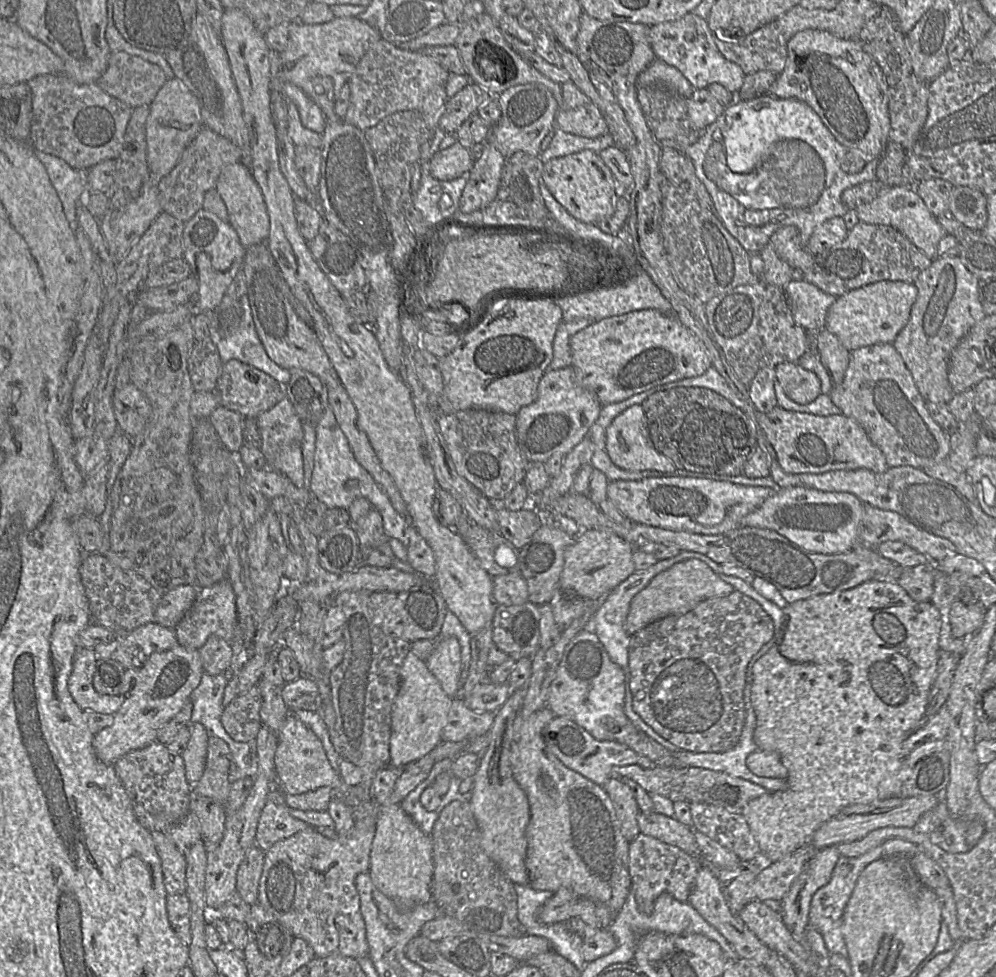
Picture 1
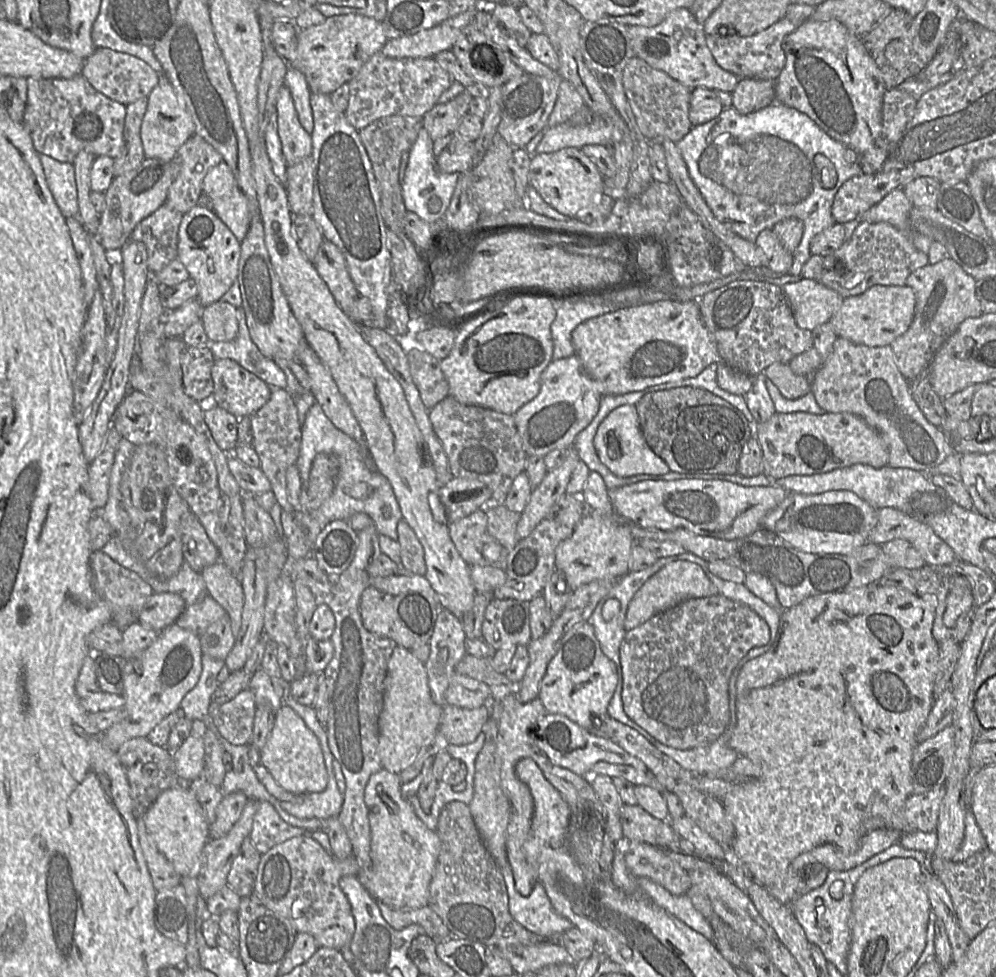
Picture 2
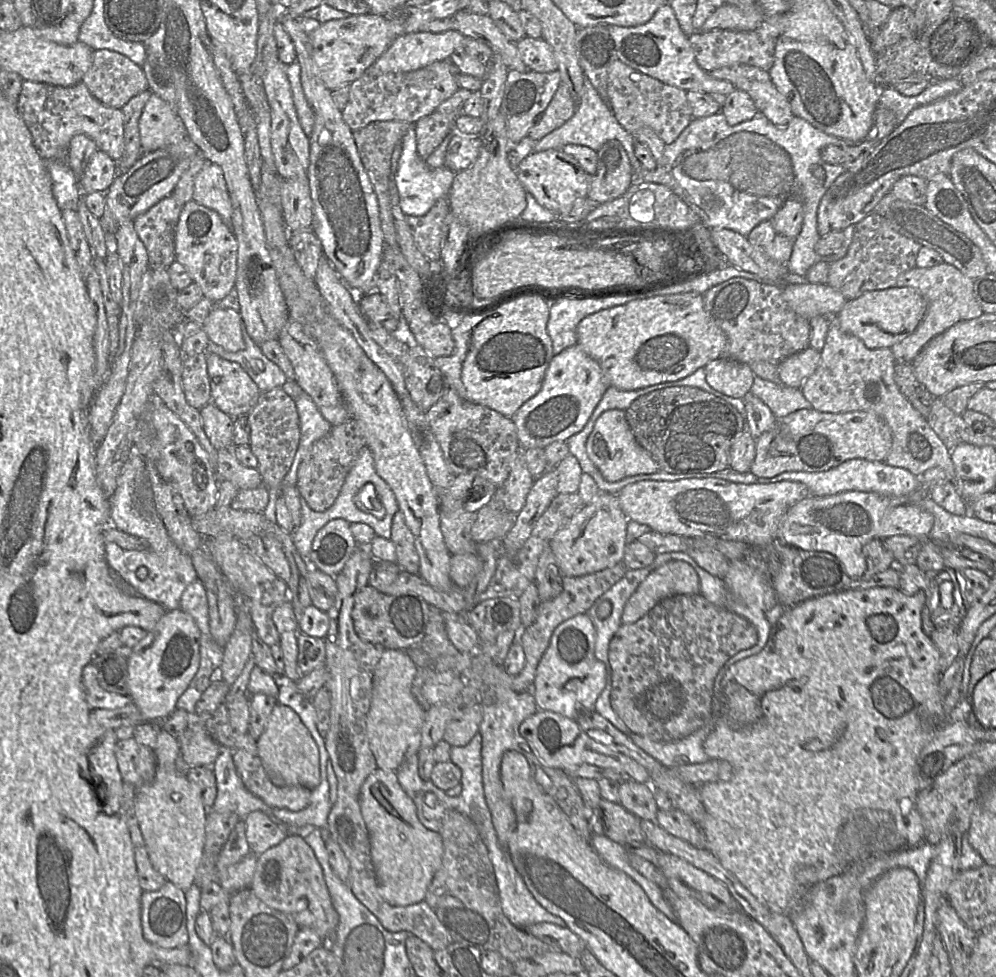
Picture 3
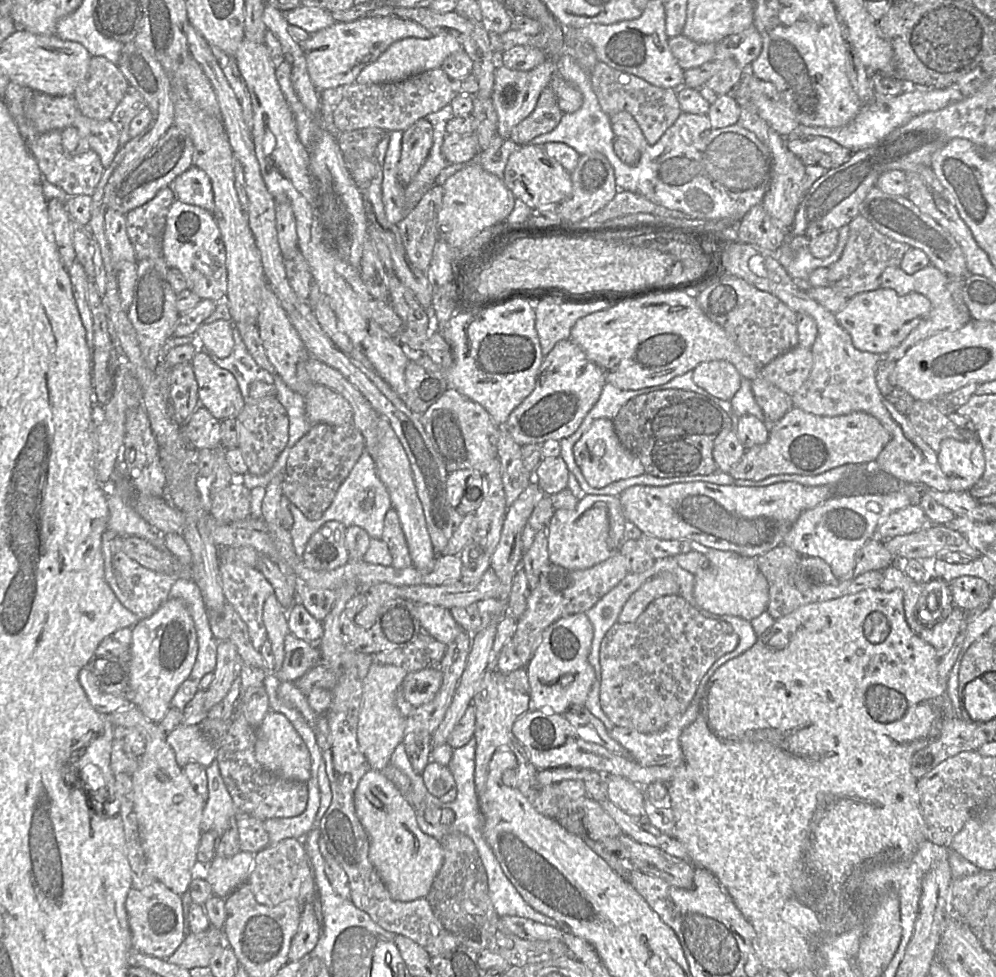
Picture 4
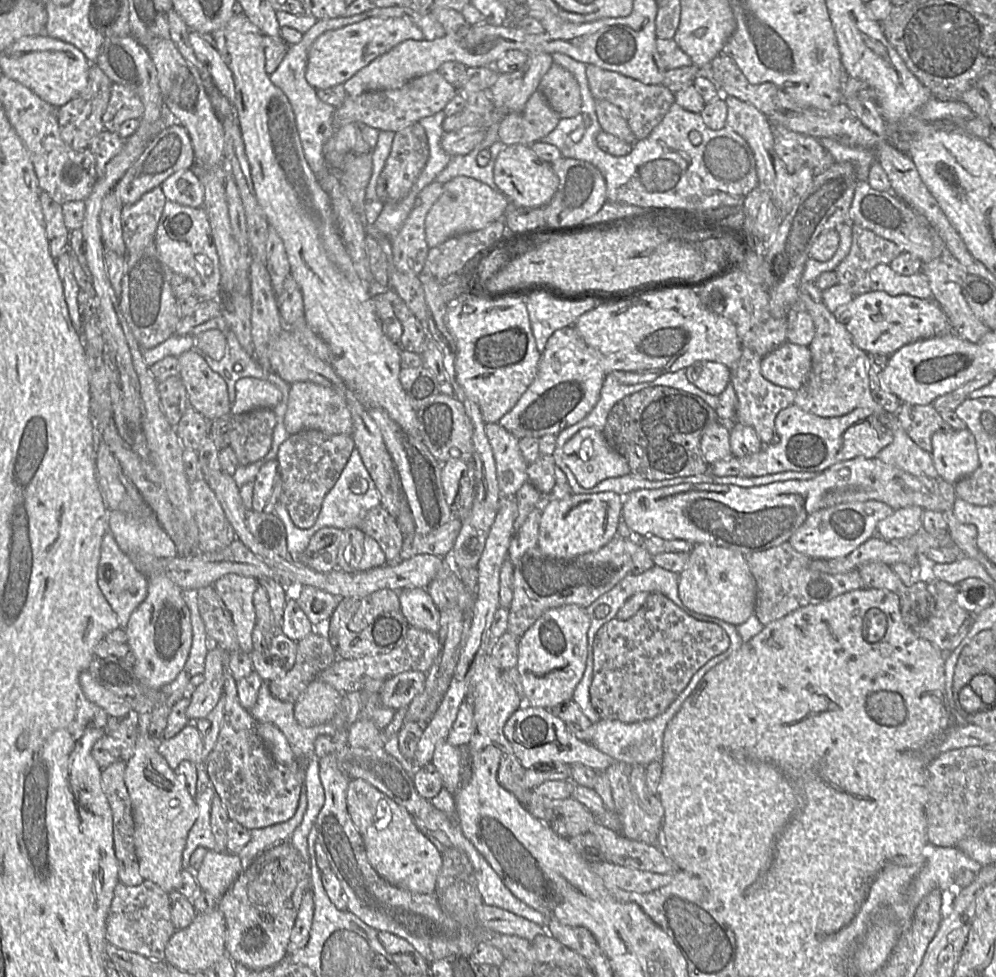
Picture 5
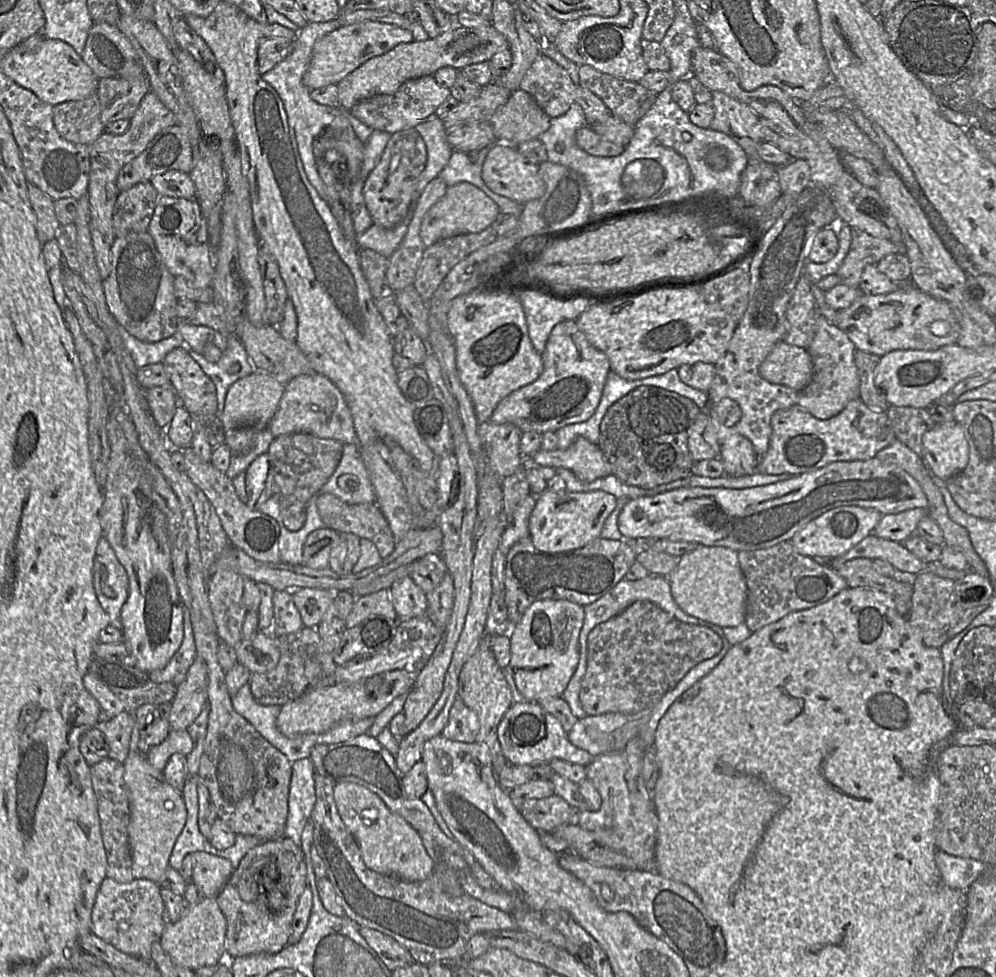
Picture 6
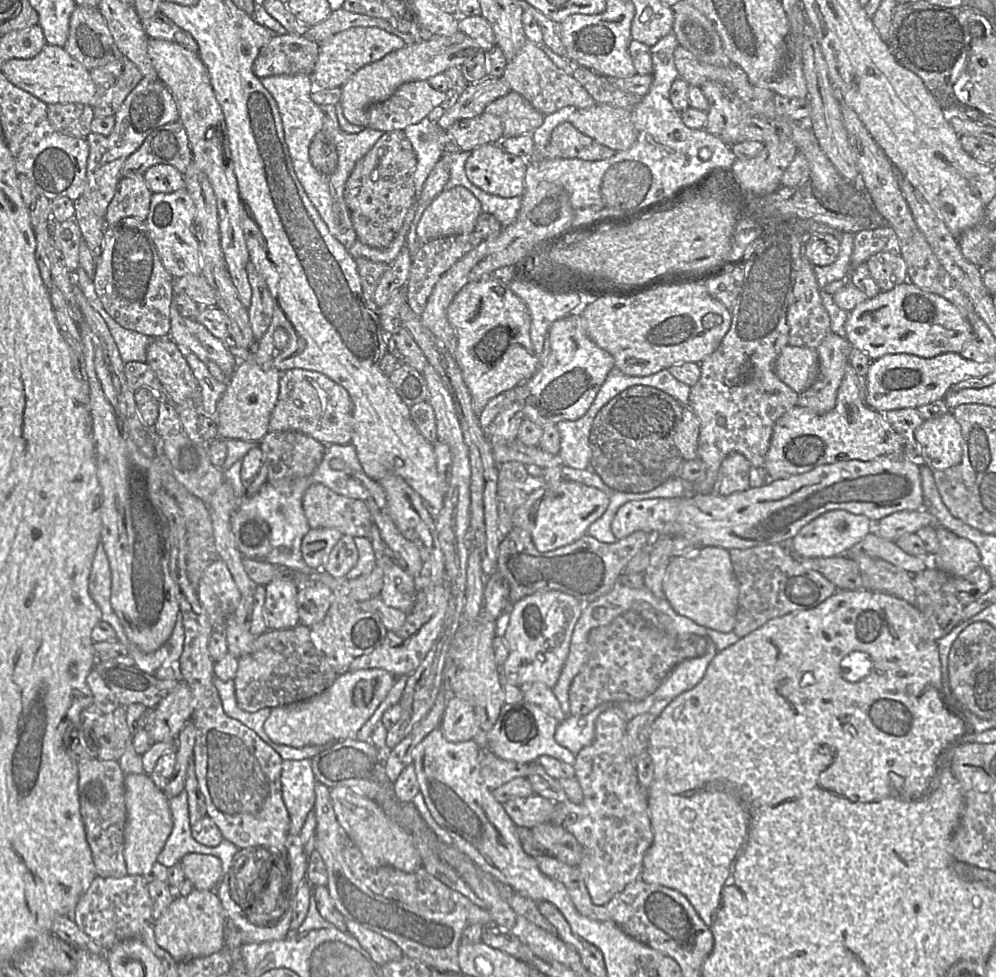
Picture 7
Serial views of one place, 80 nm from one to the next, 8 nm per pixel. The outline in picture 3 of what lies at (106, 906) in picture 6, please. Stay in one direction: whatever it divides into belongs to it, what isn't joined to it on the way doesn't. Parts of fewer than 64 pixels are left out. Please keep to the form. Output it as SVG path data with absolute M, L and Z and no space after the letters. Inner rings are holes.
M166 882L157 891L141 896L141 926L143 937L166 949L187 945L185 891Z

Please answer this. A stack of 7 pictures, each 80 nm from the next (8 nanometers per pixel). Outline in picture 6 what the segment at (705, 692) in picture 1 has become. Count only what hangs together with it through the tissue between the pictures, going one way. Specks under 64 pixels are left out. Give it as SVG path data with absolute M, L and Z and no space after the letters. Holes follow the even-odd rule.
M638 601L609 621L597 625L588 636L588 663L579 699L587 715L636 714L657 705L697 664L718 654L722 638L707 627L681 622L650 601Z

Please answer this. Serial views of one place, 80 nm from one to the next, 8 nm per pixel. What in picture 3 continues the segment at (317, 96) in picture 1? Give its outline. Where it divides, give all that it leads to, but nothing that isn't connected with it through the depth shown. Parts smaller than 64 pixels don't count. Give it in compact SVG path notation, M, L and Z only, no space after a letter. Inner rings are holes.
M369 13L321 23L308 34L318 78L329 90L350 85L375 63L400 35L401 27L384 16Z

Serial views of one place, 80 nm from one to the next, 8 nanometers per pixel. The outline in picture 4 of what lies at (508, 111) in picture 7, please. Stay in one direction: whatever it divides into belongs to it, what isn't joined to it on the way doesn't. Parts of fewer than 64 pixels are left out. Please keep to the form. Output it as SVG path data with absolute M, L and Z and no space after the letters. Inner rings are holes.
M550 87L540 94L534 110L511 131L509 139L517 145L529 144L535 137L546 134L557 127L563 112Z

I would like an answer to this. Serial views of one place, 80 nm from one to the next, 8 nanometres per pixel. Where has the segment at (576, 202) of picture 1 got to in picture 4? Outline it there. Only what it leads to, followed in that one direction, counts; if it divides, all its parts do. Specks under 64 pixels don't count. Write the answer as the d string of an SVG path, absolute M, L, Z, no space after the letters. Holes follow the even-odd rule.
M518 145L508 158L502 179L515 198L531 209L545 204L560 204L572 192L571 172L550 157L543 145Z

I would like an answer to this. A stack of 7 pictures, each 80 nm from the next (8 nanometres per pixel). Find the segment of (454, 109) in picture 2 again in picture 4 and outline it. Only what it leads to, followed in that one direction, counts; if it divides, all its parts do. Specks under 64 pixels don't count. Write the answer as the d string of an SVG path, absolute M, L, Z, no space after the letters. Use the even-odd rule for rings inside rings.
M419 119L403 131L401 156L397 166L399 183L408 186L427 159L433 145L433 127L426 119Z

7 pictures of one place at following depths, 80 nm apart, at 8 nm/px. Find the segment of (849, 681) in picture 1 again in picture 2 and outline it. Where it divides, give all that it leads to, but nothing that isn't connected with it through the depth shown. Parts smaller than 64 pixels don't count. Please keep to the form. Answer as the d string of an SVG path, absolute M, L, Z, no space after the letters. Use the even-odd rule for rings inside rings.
M878 582L860 588L850 589L844 592L812 596L789 609L782 610L777 636L771 647L764 654L747 661L741 668L736 667L736 669L734 670L729 682L729 707L731 714L731 736L729 740L729 746L733 750L735 750L739 756L746 756L754 764L759 765L761 768L761 775L760 777L751 781L735 783L731 792L729 792L722 800L722 805L724 807L726 815L735 827L735 839L729 851L731 857L744 868L746 874L755 884L765 889L768 889L773 885L780 885L783 879L786 877L788 866L792 862L792 860L800 854L810 851L819 845L831 843L839 847L845 855L851 855L858 850L861 839L873 830L880 828L890 828L899 830L902 832L902 834L910 833L915 830L905 820L903 809L906 800L910 795L912 795L911 762L913 759L914 751L919 744L917 741L917 734L925 724L934 704L933 688L938 672L939 661L938 643L932 635L936 607L937 598L933 594L917 595L903 588L882 585Z

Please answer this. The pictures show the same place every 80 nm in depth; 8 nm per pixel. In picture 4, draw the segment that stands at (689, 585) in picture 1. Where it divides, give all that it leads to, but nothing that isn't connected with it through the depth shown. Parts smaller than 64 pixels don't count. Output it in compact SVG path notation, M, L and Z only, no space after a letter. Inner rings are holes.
M663 572L647 580L632 594L618 617L618 623L632 623L639 618L655 599L666 595L678 594L679 585L674 575L669 572Z

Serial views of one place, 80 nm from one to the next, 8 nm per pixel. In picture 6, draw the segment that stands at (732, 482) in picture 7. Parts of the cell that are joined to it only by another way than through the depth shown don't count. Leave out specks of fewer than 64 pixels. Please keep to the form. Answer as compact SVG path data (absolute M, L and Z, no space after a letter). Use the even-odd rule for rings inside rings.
M732 435L721 447L719 458L725 473L730 477L742 477L756 472L758 456L751 441L742 435Z

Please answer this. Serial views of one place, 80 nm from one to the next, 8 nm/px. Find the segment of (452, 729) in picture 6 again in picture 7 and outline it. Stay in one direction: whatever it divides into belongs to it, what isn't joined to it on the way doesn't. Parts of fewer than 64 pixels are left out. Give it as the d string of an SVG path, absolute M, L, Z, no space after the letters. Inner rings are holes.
M452 695L446 705L440 729L451 742L474 740L479 731L479 720L473 706L461 697Z

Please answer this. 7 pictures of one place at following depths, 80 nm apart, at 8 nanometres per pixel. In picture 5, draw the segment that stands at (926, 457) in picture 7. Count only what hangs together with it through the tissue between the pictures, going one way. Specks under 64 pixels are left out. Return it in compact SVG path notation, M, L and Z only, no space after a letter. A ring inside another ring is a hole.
M968 429L938 431L932 436L932 451L930 452L934 466L939 475L950 484L973 473L979 466L975 438Z

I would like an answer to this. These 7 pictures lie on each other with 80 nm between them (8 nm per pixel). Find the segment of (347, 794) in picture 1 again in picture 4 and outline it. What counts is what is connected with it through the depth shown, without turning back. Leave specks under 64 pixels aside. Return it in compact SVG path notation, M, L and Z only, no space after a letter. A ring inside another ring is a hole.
M269 711L257 729L256 760L269 772L286 780L307 783L311 778L311 756L291 721L282 713Z

